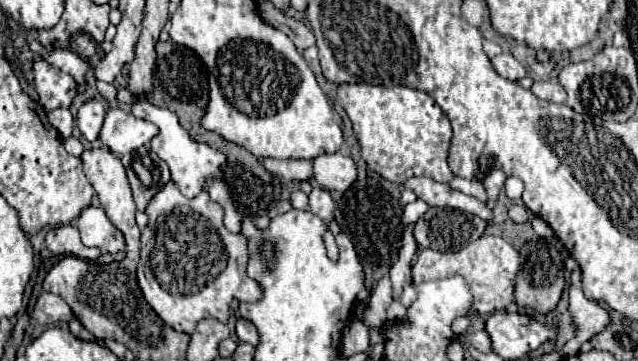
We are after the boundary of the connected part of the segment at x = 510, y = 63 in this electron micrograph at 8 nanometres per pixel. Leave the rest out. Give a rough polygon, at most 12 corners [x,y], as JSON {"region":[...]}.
{"region":[[511,53],[493,57],[495,71],[509,81],[527,77]]}

